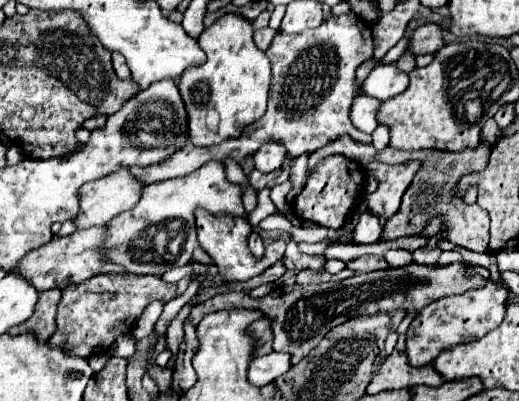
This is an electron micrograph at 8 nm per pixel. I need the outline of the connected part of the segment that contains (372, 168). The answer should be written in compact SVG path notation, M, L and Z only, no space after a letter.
M409 161L401 165L389 165L380 162L369 162L363 165L368 176L378 180L375 193L367 197L369 211L377 217L393 217L399 211L401 197L409 187L413 175L419 171L419 161Z

